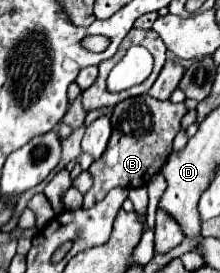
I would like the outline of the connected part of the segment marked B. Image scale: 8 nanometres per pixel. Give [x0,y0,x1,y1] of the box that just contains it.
[84,94,188,208]

